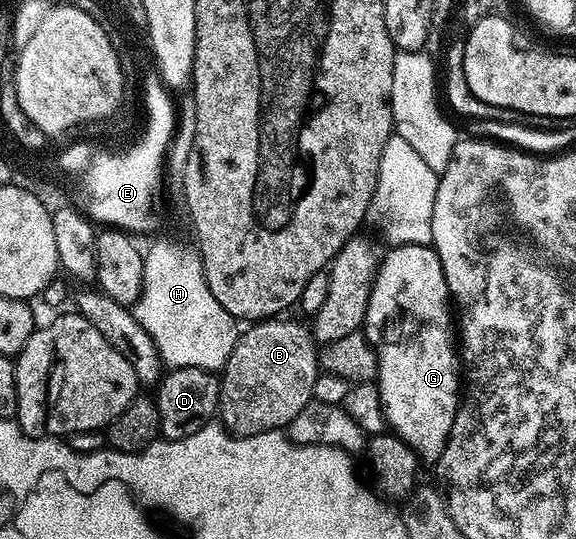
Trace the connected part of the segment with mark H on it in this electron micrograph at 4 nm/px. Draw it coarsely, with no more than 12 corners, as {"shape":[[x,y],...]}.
{"shape":[[144,251],[133,313],[172,369],[220,371],[239,335],[198,253]]}

